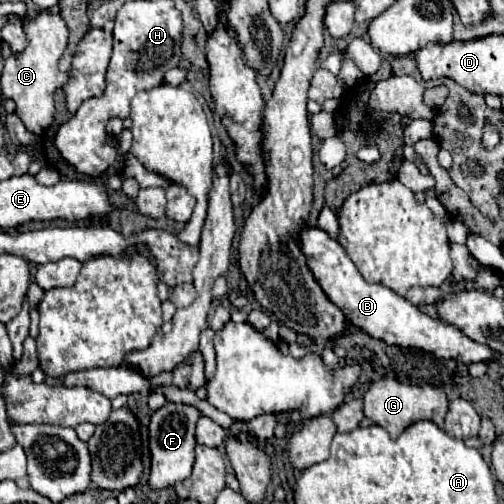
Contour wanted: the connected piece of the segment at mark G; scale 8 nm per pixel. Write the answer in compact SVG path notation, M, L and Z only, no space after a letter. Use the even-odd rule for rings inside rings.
M382 378L378 382L372 382L368 392L364 394L364 416L370 418L374 424L382 426L390 438L398 438L410 422L418 420L430 420L438 428L444 426L444 416L448 410L448 398L442 388L436 386L412 386L402 384L396 378Z

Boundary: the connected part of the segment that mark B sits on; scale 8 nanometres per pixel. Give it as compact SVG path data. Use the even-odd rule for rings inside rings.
M302 226L300 228L300 250L306 256L308 268L312 270L314 278L318 280L326 296L346 314L350 324L364 330L372 338L384 340L386 344L392 344L392 346L420 348L424 352L436 354L436 358L444 358L444 360L452 358L462 364L472 364L472 362L490 364L494 360L494 350L490 346L470 340L462 330L458 330L456 326L448 322L430 318L418 306L394 294L390 288L382 284L366 282L362 274L358 272L356 264L350 260L348 252L336 240L332 240L324 230L316 226Z

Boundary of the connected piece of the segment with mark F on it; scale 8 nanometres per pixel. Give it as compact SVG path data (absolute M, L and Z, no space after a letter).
M168 402L166 406L162 406L150 416L150 426L148 426L150 430L150 476L148 476L150 488L156 488L156 490L168 488L190 476L192 466L194 466L194 446L196 446L194 428L196 428L198 418L200 418L200 412L194 406L176 404L176 402Z

